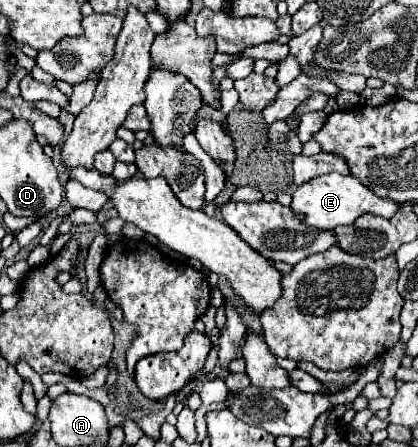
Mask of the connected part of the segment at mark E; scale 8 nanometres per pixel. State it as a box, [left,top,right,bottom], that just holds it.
[291,174,399,230]

